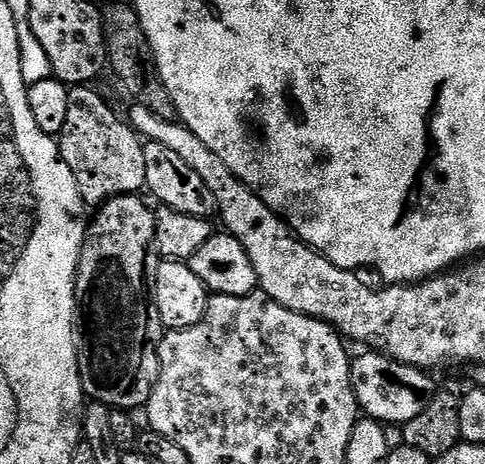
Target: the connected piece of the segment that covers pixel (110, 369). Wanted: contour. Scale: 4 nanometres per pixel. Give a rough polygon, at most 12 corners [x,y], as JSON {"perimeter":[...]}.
{"perimeter":[[98,205],[75,276],[84,393],[142,409],[164,327],[155,214]]}

